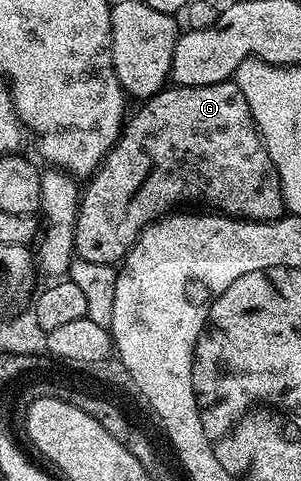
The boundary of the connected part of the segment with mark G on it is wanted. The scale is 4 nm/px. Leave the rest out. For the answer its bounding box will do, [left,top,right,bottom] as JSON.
[74,83,283,265]

